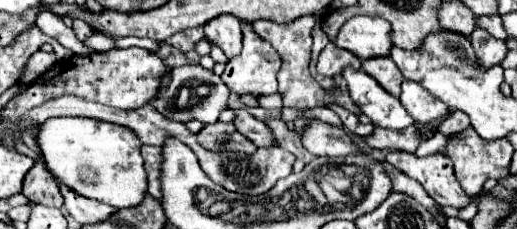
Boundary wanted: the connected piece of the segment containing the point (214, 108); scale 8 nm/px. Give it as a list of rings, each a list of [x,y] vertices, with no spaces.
[[[184,65],[172,71],[172,81],[166,87],[166,93],[162,93],[162,97],[152,101],[152,107],[162,113],[166,119],[170,121],[178,121],[178,123],[188,123],[188,121],[202,121],[202,123],[216,123],[218,115],[226,109],[226,101],[228,101],[228,87],[224,85],[224,81],[214,75],[212,71],[200,67],[200,65]]]

